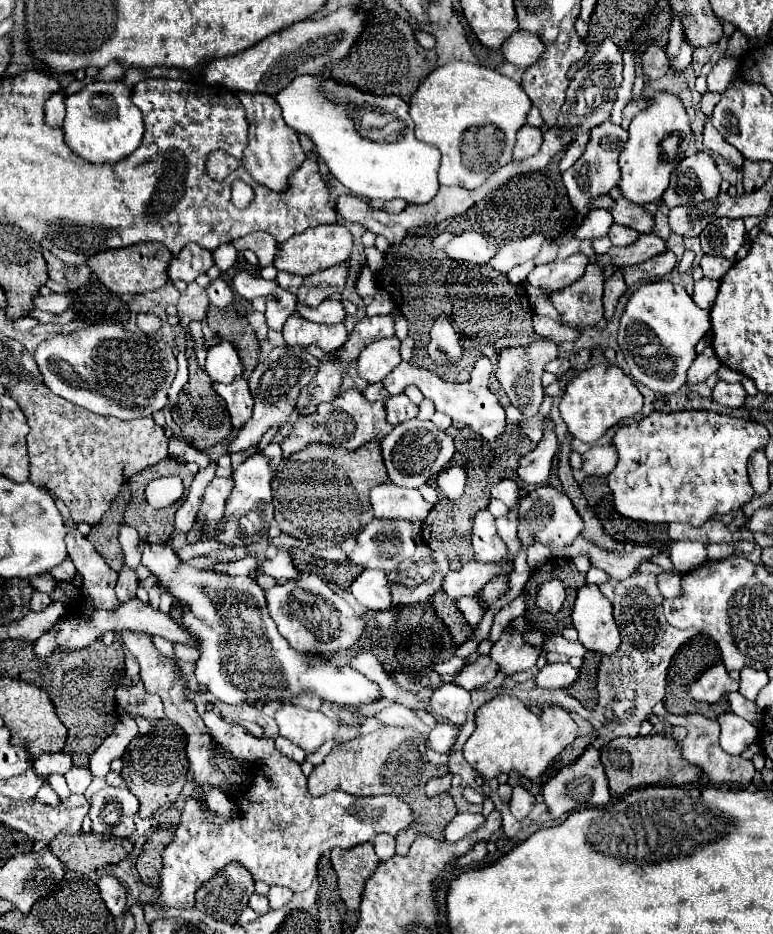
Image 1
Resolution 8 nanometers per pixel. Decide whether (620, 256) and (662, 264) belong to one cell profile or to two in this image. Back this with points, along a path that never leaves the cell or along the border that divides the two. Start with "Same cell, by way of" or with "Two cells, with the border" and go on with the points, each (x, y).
Two cells, with the border (620, 269), (626, 266), (642, 263), (643, 261), (647, 261), (647, 259), (651, 259), (651, 257), (661, 255), (661, 253), (664, 253), (668, 250)

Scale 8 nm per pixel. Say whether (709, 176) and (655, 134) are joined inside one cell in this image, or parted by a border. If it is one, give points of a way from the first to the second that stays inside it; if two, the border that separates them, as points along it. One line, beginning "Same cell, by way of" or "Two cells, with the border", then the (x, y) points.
Two cells, with the border (662, 200), (663, 195), (669, 188), (671, 173), (675, 170), (675, 167), (684, 159), (684, 157)

